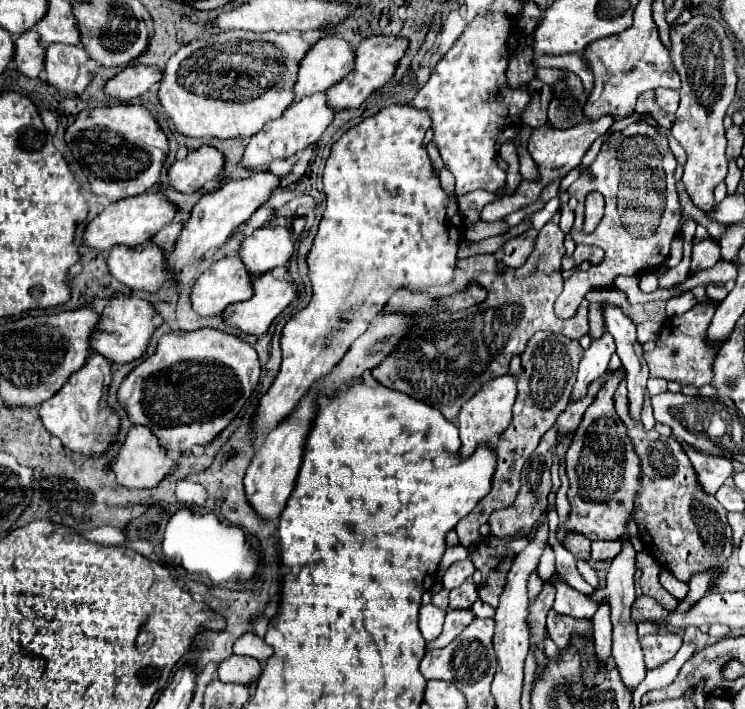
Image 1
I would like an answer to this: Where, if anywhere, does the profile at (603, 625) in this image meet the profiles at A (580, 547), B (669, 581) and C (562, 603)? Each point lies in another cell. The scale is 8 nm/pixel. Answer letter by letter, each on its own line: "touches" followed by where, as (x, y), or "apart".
A: apart
B: apart
C: touches (595, 612)

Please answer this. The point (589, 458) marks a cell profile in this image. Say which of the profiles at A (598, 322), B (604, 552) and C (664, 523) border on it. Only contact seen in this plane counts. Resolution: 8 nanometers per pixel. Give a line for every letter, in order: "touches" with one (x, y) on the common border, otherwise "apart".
A: apart
B: touches (606, 540)
C: touches (639, 480)

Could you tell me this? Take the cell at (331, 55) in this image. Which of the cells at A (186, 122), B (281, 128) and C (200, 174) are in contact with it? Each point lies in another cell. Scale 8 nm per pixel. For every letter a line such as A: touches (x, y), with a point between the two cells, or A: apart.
A: touches (297, 73)
B: touches (311, 94)
C: apart

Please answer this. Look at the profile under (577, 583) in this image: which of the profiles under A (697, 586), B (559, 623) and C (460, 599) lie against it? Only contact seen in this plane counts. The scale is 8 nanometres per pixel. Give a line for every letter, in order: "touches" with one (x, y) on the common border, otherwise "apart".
A: apart
B: apart
C: apart

